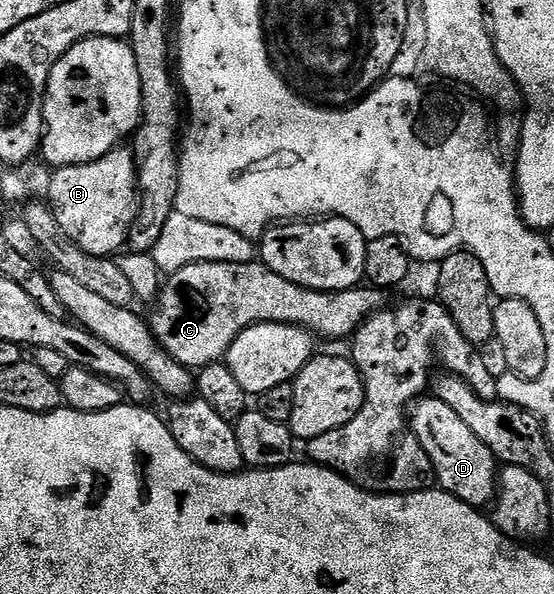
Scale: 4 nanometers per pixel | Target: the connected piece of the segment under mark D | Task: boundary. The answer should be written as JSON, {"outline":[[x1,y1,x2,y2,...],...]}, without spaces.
{"outline":[[435,397,421,398,411,408,410,430,426,453,431,474,440,482,437,483,439,490,477,509,487,508,493,502,494,484,498,479,496,454,467,428,466,421,462,421,454,409]]}

